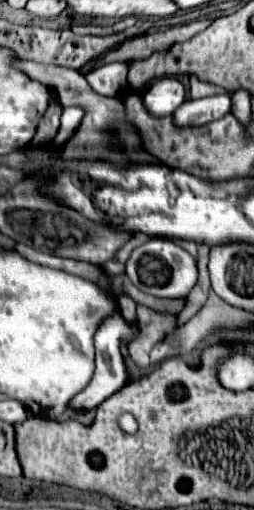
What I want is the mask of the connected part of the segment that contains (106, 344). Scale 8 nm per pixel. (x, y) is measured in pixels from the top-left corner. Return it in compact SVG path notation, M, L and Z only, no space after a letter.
M117 307L117 311L113 311L113 315L107 315L99 327L97 327L97 333L95 333L95 375L89 383L89 387L85 387L85 391L81 391L79 395L73 397L73 403L71 407L73 409L93 409L97 405L101 405L105 399L109 399L115 391L119 391L127 381L125 381L125 363L123 363L123 355L121 355L121 345L131 345L137 337L139 337L141 329L139 329L139 323L133 321L129 323L123 315L121 315L121 309Z

